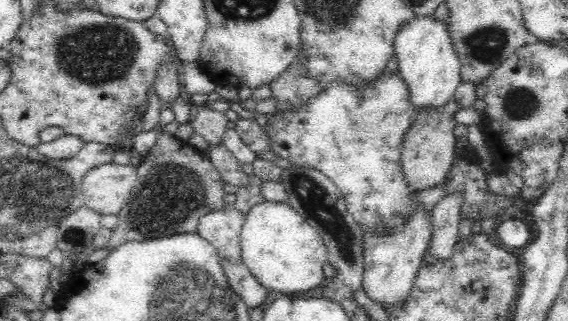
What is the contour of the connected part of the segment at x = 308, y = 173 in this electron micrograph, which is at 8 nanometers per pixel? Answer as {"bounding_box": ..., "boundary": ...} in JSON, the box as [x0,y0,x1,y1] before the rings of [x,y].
{"bounding_box":[281,164,364,305],"boundary":[[[293,164],[290,169],[283,170],[281,184],[289,193],[289,205],[321,236],[328,251],[328,262],[335,269],[335,276],[322,283],[323,300],[330,300],[339,305],[344,300],[354,300],[357,291],[362,289],[364,274],[364,238],[362,229],[347,212],[343,195],[333,181],[318,170]]]}

